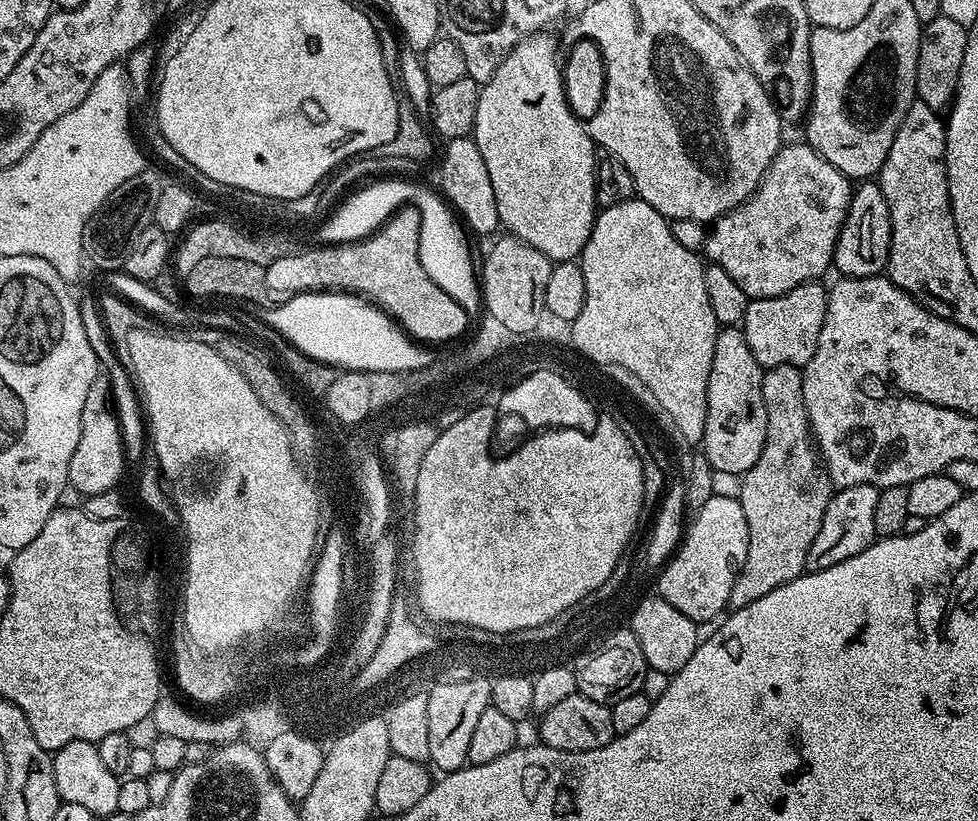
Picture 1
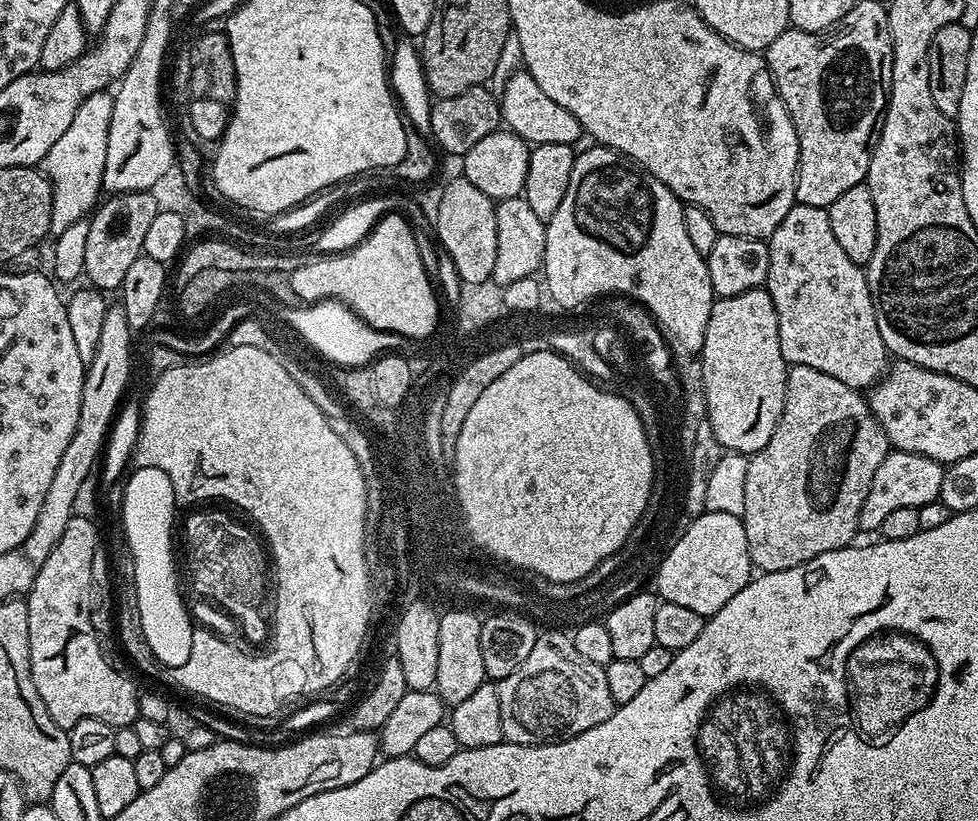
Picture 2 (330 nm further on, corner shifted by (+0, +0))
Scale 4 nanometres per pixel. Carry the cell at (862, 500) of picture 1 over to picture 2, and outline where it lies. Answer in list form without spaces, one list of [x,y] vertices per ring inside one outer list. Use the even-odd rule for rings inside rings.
[[[889,451],[874,474],[874,482],[870,482],[870,494],[866,494],[866,502],[862,502],[862,514],[858,514],[859,531],[879,533],[882,522],[893,510],[899,510],[902,506],[921,508],[939,500],[944,469],[945,465],[922,454]]]

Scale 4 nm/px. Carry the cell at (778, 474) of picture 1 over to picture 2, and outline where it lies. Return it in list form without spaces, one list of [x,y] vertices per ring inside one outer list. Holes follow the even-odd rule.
[[[791,365],[782,418],[778,418],[770,442],[751,453],[746,466],[746,510],[742,519],[753,569],[761,573],[790,570],[790,566],[802,566],[818,554],[849,547],[858,536],[858,514],[862,514],[862,502],[870,494],[870,482],[874,482],[874,474],[889,451],[882,426],[857,389],[822,374],[822,370],[814,370],[814,366]]]

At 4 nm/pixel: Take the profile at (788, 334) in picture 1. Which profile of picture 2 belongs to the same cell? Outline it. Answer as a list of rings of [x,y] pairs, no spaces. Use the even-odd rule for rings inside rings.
[[[797,204],[782,218],[778,230],[767,237],[768,253],[770,254],[770,270],[766,285],[770,298],[774,298],[774,310],[778,310],[778,342],[782,346],[782,358],[789,366],[814,366],[814,370],[822,370],[822,374],[830,374],[830,378],[838,378],[838,382],[846,382],[846,386],[857,390],[871,389],[872,385],[888,371],[890,367],[890,353],[882,342],[882,334],[878,334],[878,318],[874,314],[872,295],[868,285],[865,269],[859,264],[850,262],[850,257],[842,251],[842,245],[834,238],[834,230],[830,230],[830,218],[827,208]]]

